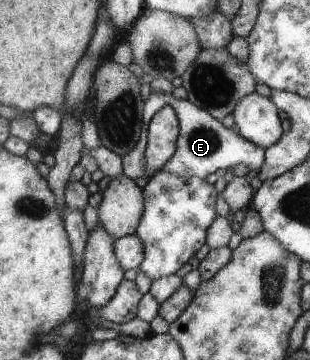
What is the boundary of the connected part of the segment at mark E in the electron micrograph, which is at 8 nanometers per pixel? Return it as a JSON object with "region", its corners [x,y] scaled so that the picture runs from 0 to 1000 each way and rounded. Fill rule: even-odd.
{"region":[[[484,256],[477,272],[461,283],[455,322],[455,364],[435,408],[410,428],[390,433],[397,469],[390,483],[426,500],[461,503],[487,489],[468,489],[468,417],[474,403],[477,347],[497,314],[526,294],[552,294],[568,314],[574,336],[574,367],[565,389],[565,414],[555,433],[519,461],[516,475],[558,483],[568,492],[639,492],[658,497],[671,483],[742,469],[755,458],[790,456],[803,472],[832,478],[845,469],[858,417],[845,408],[800,394],[800,386],[774,378],[761,361],[726,356],[703,331],[684,328],[671,308],[606,283],[606,275],[568,275],[552,261]]]}

